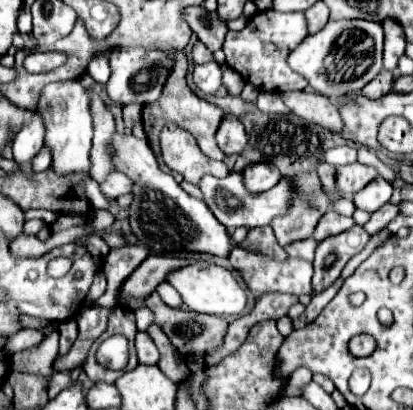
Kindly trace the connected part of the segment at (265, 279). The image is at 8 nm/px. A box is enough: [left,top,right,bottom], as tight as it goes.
[229,246,313,298]

